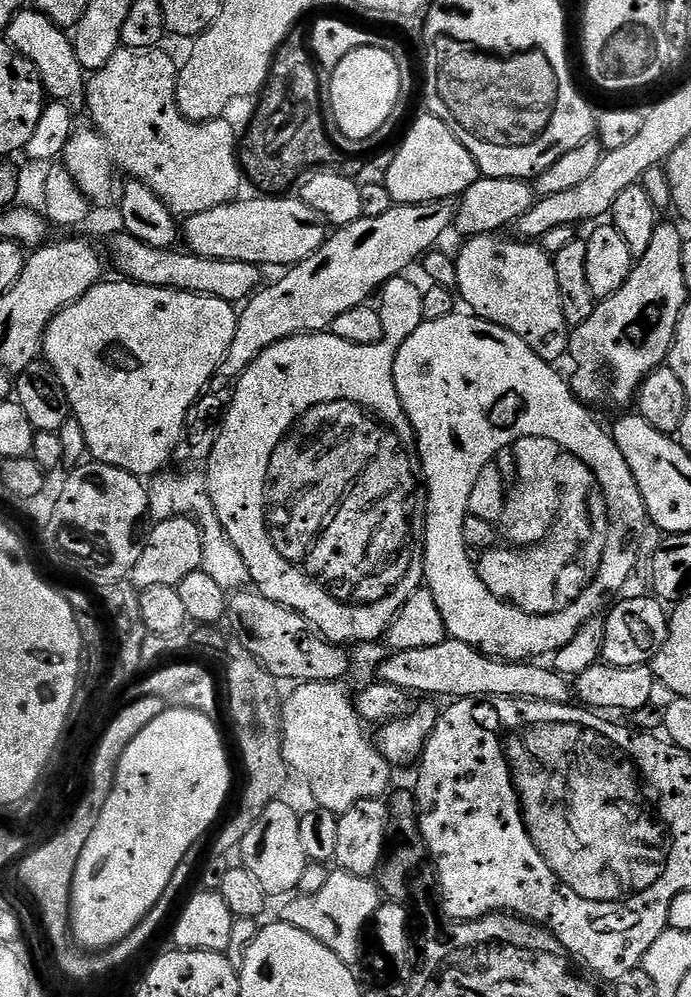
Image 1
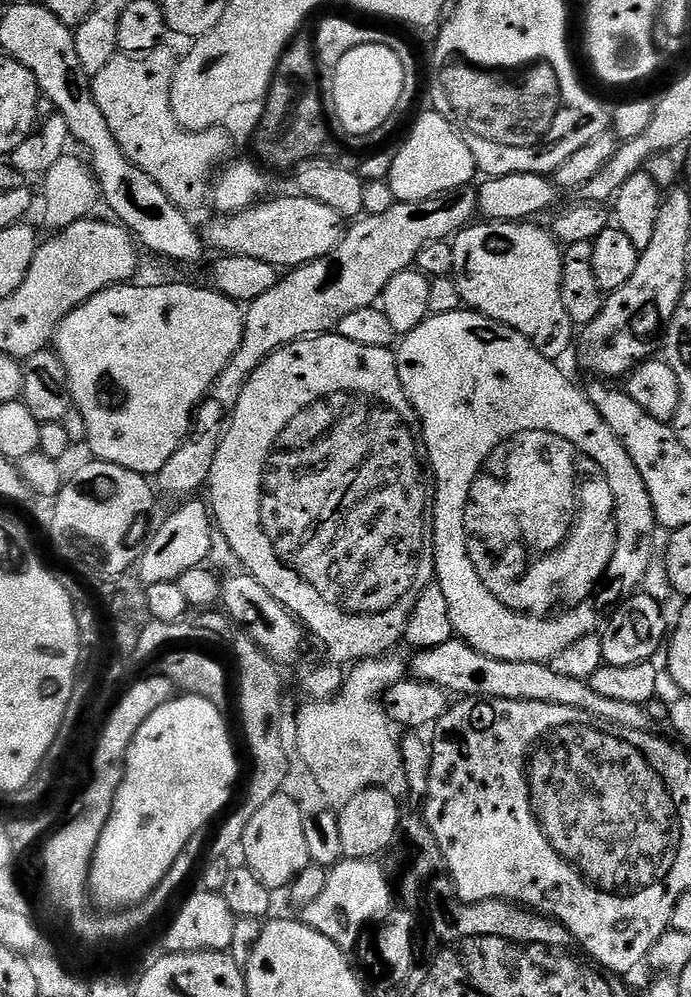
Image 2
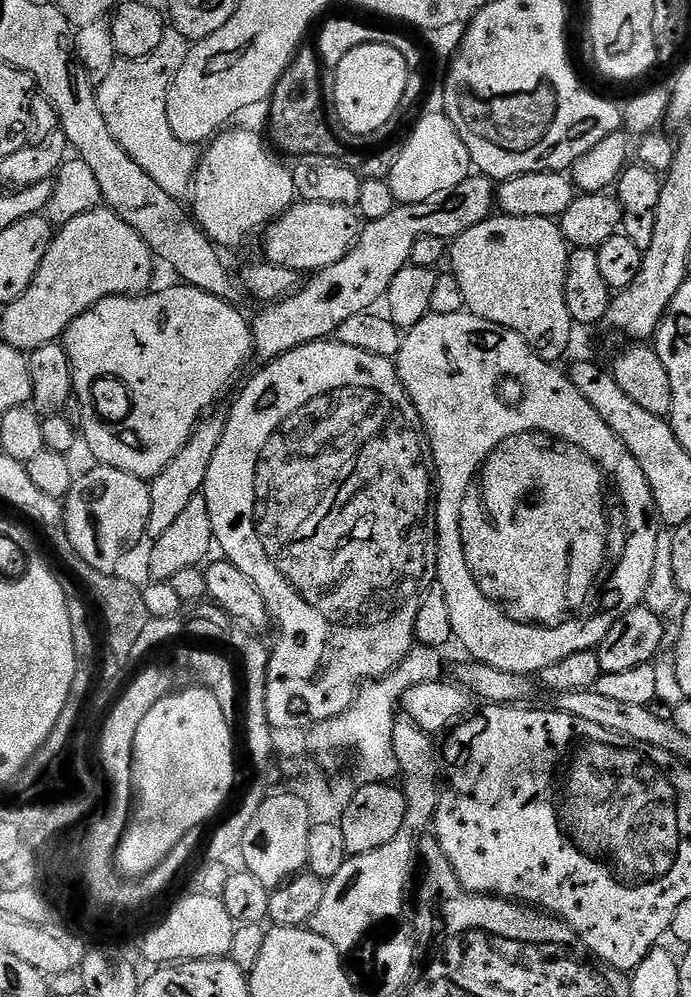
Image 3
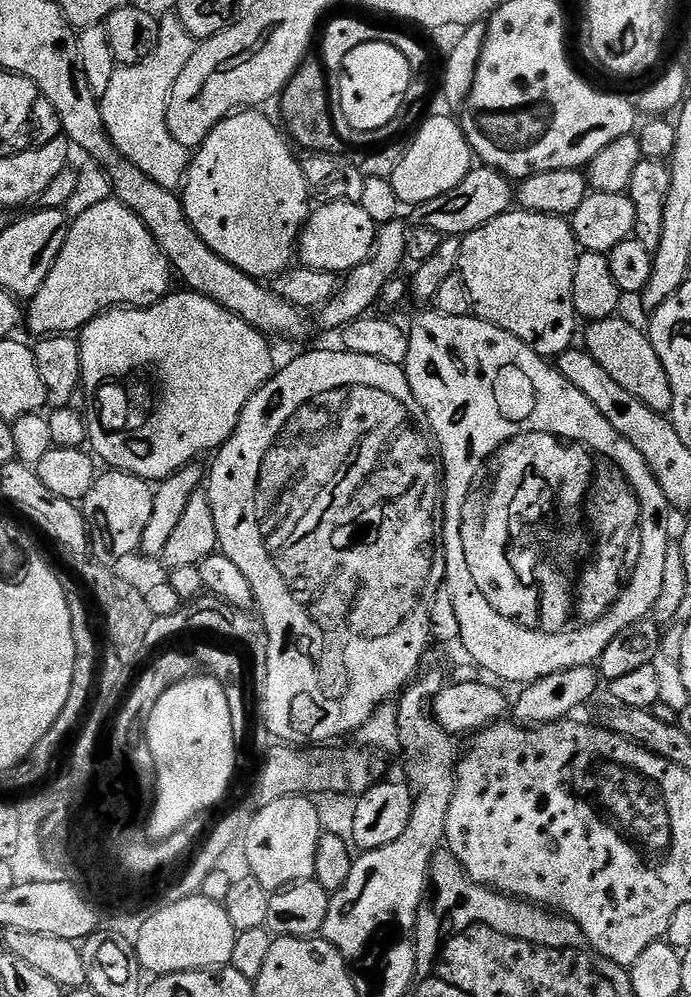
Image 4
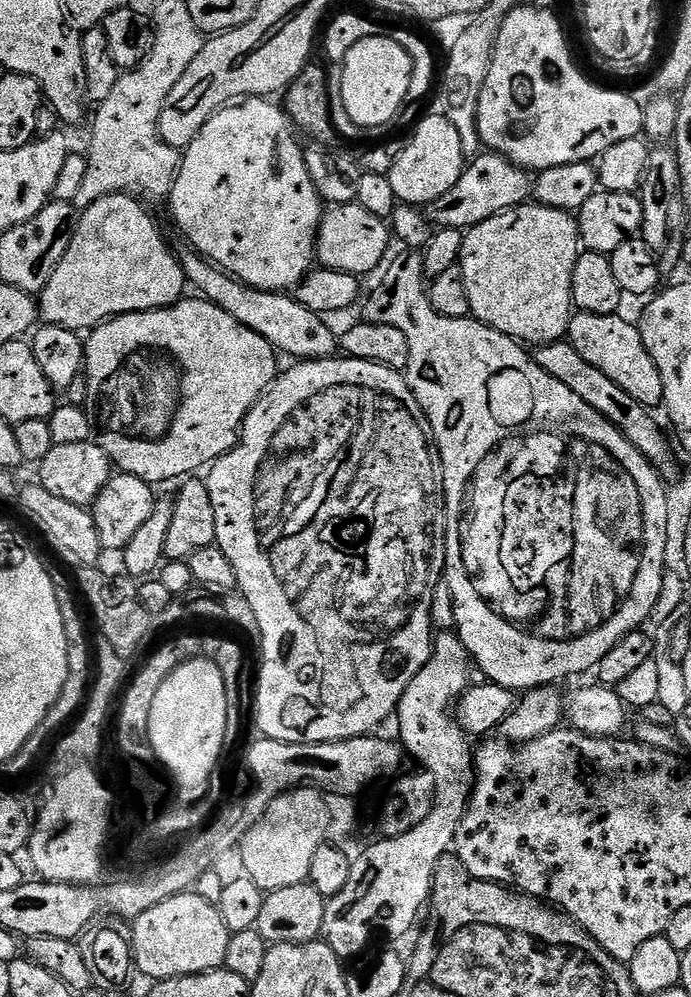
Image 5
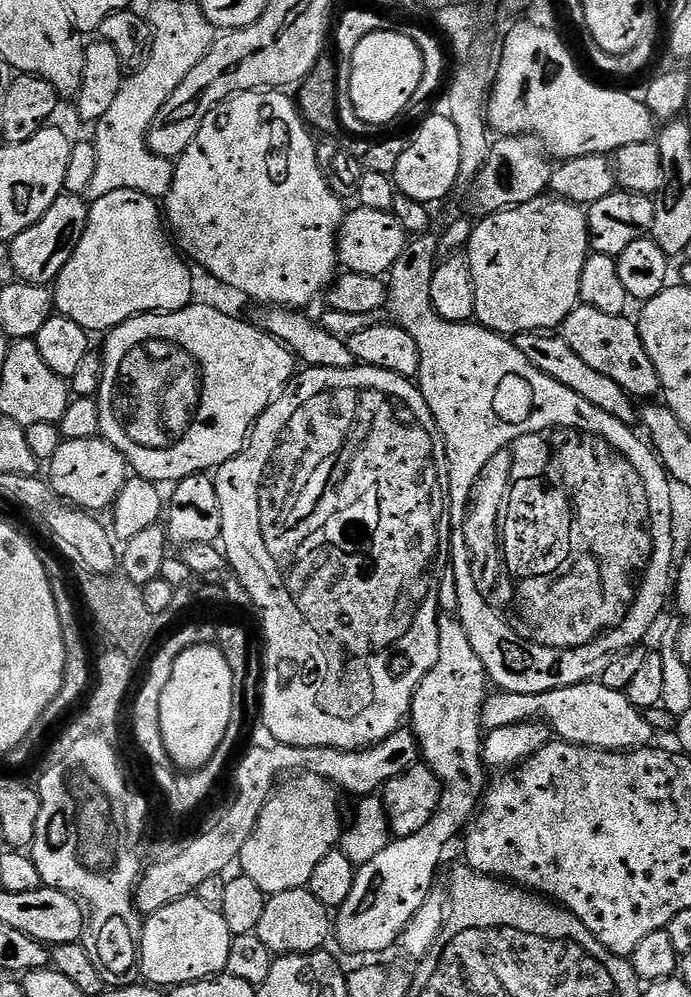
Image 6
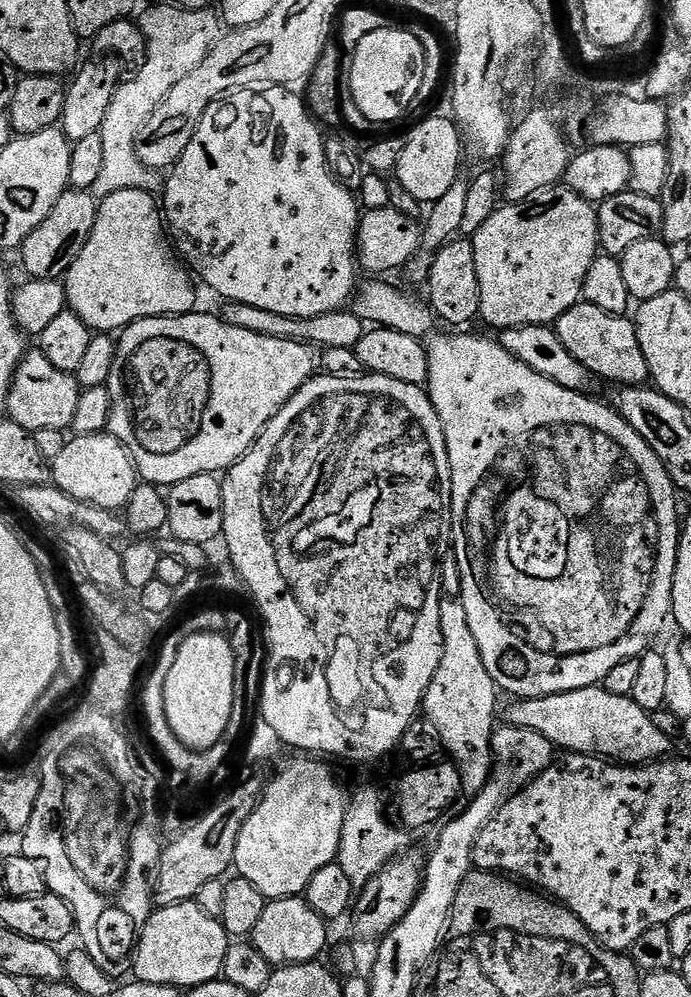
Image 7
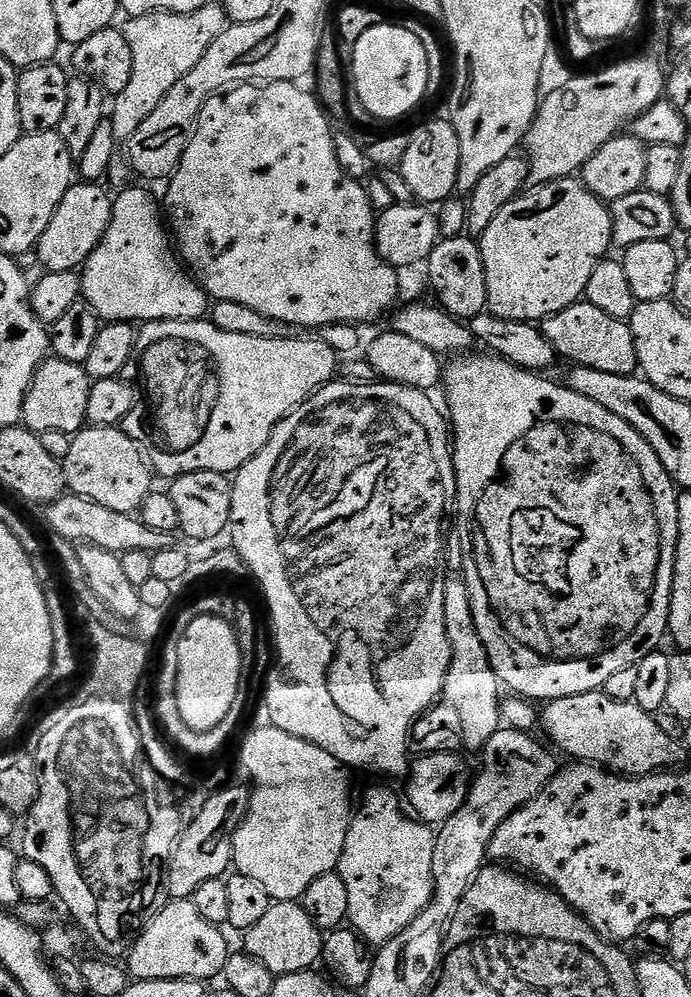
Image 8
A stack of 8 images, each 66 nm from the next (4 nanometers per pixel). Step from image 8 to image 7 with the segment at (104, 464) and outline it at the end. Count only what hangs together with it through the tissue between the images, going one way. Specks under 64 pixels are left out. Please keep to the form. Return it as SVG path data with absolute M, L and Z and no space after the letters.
M105 430L98 434L73 435L65 442L62 454L50 461L50 480L55 487L70 494L70 498L78 498L78 502L116 512L127 509L138 483L138 473L126 446Z

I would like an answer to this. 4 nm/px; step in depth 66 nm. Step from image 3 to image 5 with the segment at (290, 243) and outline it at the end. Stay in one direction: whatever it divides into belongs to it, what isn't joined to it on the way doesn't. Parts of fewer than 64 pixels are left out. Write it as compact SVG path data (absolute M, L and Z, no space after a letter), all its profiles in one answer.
M357 203L337 204L329 207L320 219L320 228L316 232L316 260L321 268L364 278L367 272L374 271L376 267L379 269L385 263L389 255L388 243L393 243L393 240L385 217L370 214L370 210L362 210Z

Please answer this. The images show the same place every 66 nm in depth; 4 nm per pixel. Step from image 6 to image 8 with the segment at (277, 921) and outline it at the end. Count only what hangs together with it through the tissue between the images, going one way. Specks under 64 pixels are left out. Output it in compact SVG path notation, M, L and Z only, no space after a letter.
M276 902L254 927L243 933L243 951L249 952L266 970L270 970L277 978L286 974L298 974L317 967L324 955L325 937L320 928L310 922L310 914L306 914L303 903Z

